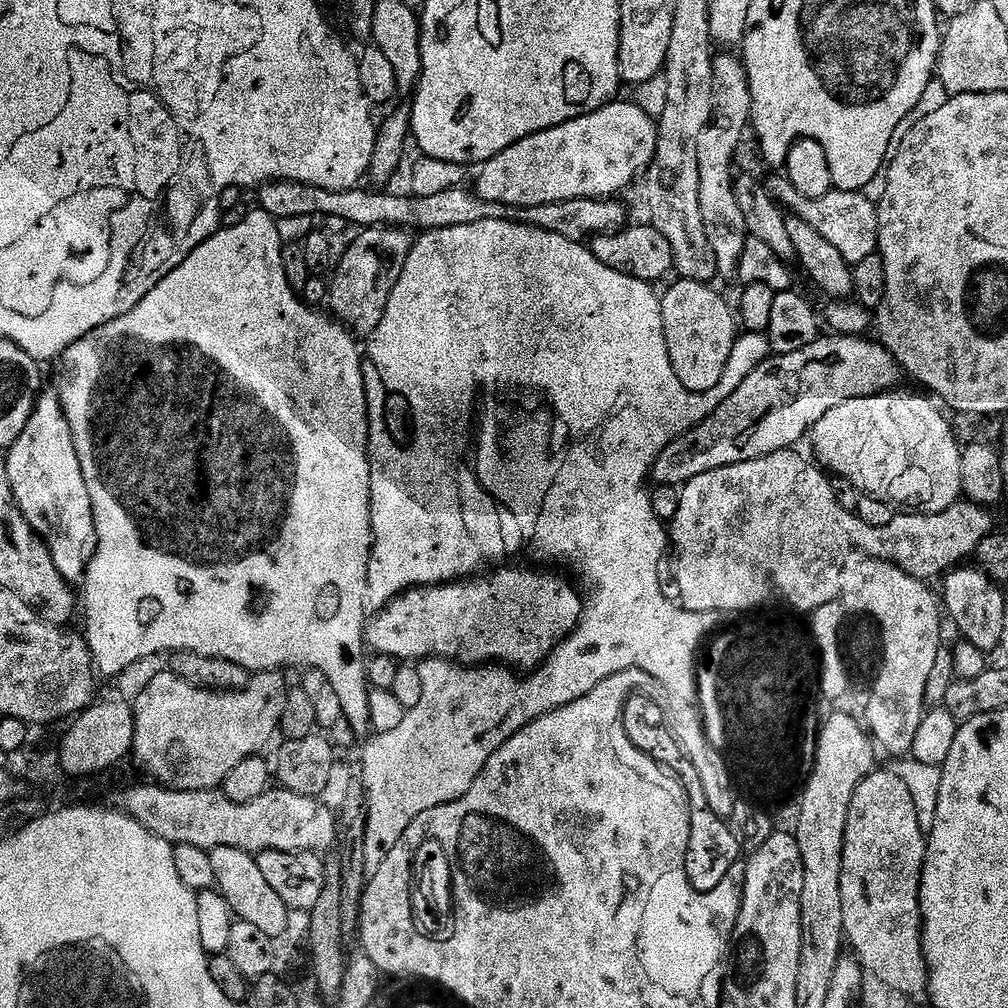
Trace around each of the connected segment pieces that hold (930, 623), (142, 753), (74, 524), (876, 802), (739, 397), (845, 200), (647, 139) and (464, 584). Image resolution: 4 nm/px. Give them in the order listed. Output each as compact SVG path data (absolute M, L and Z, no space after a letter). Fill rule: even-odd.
M852 559L840 569L839 596L848 600L852 608L868 608L868 612L876 612L876 616L884 620L884 632L888 632L888 664L884 664L880 688L876 688L876 696L872 696L872 712L864 716L866 728L881 753L889 752L892 758L904 758L912 751L914 733L926 711L926 681L934 667L934 657L942 647L942 608L937 597L936 600L932 597L928 589L931 587L925 581L884 560Z
M160 670L156 673L155 678L145 688L139 689L135 693L136 700L132 704L132 713L136 716L134 722L134 736L132 738L131 759L136 759L136 764L145 772L149 781L157 784L163 784L166 788L174 790L216 790L223 785L226 774L230 774L230 770L234 770L234 766L238 766L238 762L242 762L246 758L257 755L261 751L260 747L267 742L273 735L277 735L280 727L280 718L284 709L284 698L286 695L286 687L284 688L283 671L274 672L257 672L249 679L247 685L238 692L211 692L208 688L196 688L190 682L186 682L182 678L178 678L171 670Z
M55 391L39 393L30 422L26 422L26 430L7 449L6 459L16 505L47 546L60 579L83 581L96 552L96 527L92 524L90 494L86 490L86 478L82 478L78 452L74 450L74 438Z
M880 770L872 771L858 786L858 790L854 790L854 798L850 798L850 810L846 818L844 849L842 850L842 922L844 923L844 935L850 948L852 944L853 950L856 951L853 953L855 959L860 961L861 968L876 972L877 976L881 977L887 985L894 986L895 989L900 990L902 994L909 998L920 995L923 997L928 991L928 967L924 957L922 925L920 922L920 883L922 882L922 870L924 869L927 849L926 833L918 822L918 810L914 810L914 798L910 798L910 790L906 787L906 782L902 782L902 778L898 778L898 774L894 774L890 770L884 770L884 772L880 772Z
M821 335L810 346L802 346L802 350L794 350L794 354L772 354L764 360L730 398L726 398L700 424L696 424L689 432L683 432L662 454L658 454L656 465L650 476L656 484L683 486L690 478L698 478L698 474L706 474L710 470L718 470L722 466L734 466L738 462L750 462L758 458L766 458L775 452L792 450L800 439L807 437L813 425L826 414L828 408L838 406L850 398L866 398L877 396L879 392L890 392L902 380L900 367L883 344L875 339L868 340L864 336Z
M783 175L774 177L770 182L767 181L766 187L778 205L785 209L788 207L787 211L791 215L808 223L809 226L814 226L814 230L818 230L818 234L822 234L822 238L826 238L826 242L830 242L830 246L834 246L834 250L838 250L838 254L842 254L842 258L847 264L857 264L862 262L862 258L877 255L878 214L876 204L868 200L863 191L833 190L822 194L822 198L808 200L802 194L798 194L798 190L794 190L794 186Z
M633 102L603 104L597 112L588 112L553 128L530 134L514 146L502 150L479 169L474 191L482 200L493 200L511 208L533 208L563 200L602 200L615 197L632 179L647 169L656 149L657 121Z
M504 566L504 567L501 567L501 568L504 568L504 569L502 569L502 570L501 570L501 572L496 572L496 573L494 573L494 574L493 574L493 576L492 576L492 577L488 577L488 576L484 576L484 575L485 575L485 574L480 574L480 575L477 575L477 576L476 576L476 577L475 577L475 578L465 578L465 579L462 579L462 580L457 580L457 581L455 581L455 582L453 582L453 583L451 583L451 584L433 584L433 585L431 585L431 586L421 586L421 587L418 587L418 588L409 588L409 589L408 589L408 591L406 591L406 592L402 592L402 593L400 593L400 595L398 595L398 596L396 596L396 597L395 597L395 598L394 598L394 599L393 599L393 600L392 600L392 601L391 601L391 602L389 602L389 604L385 604L385 605L384 605L384 607L383 607L383 608L381 608L381 610L379 610L379 611L377 611L377 612L376 612L376 613L375 613L375 614L372 614L372 615L369 615L369 616L368 616L368 617L367 617L367 620L366 620L366 623L365 623L365 626L364 626L364 629L363 629L363 631L362 631L362 640L363 640L363 643L364 643L364 644L365 644L365 645L367 645L367 647L368 647L368 644L369 644L369 646L370 646L370 647L372 647L372 649L371 649L371 651L372 651L372 652L373 652L373 653L375 653L375 655L377 655L377 656L393 656L393 657L394 657L394 659L396 659L396 661L397 661L397 662L419 662L419 661L421 661L421 660L423 660L423 659L425 659L425 658L443 658L443 659L445 659L445 660L450 660L450 661L453 661L453 662L455 662L455 663L457 663L457 664L459 664L459 665L461 665L461 666L484 666L484 665L487 665L487 664L488 664L488 663L489 663L489 662L495 662L495 663L496 663L496 664L497 664L497 665L500 665L500 666L507 666L507 667L509 667L509 668L511 668L511 669L513 669L513 670L535 670L535 669L537 669L537 668L539 668L539 667L540 667L540 665L541 665L541 664L543 664L543 663L544 663L544 660L545 660L545 658L546 658L546 657L547 657L547 656L549 656L549 654L551 654L551 653L552 653L552 652L553 652L553 650L555 650L555 648L557 648L557 647L558 647L558 645L559 645L559 644L560 644L560 643L562 643L562 642L563 642L563 640L567 640L567 639L568 639L568 635L569 635L569 634L571 634L571 633L572 633L572 631L573 631L573 630L575 630L575 629L576 629L576 627L577 627L577 626L578 626L578 622L579 622L579 621L580 621L580 615L581 615L581 613L583 613L583 612L584 612L584 600L583 600L583 599L582 599L582 596L581 596L581 593L580 593L580 592L579 592L579 591L578 591L578 588L577 588L577 585L576 585L576 584L575 584L575 583L573 583L573 584L574 584L574 585L572 585L572 584L571 584L571 582L570 582L570 581L568 581L568 580L567 580L567 578L566 578L566 577L564 577L564 576L559 576L559 574L560 574L560 575L564 575L564 574L561 574L561 573L560 573L560 572L559 572L559 571L556 571L556 570L540 570L540 571L544 571L544 572L523 572L523 570L522 570L522 569L520 569L520 568L508 568L508 567L512 567L512 566Z

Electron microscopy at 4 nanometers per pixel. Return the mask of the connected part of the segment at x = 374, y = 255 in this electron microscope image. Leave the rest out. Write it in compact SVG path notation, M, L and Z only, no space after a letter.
M381 226L379 228L365 228L341 251L340 261L335 270L332 271L327 281L328 297L327 307L331 315L339 320L345 328L351 330L357 337L367 338L372 331L382 322L382 314L386 310L386 302L402 274L402 266L406 266L406 258L410 254L414 243L413 237L403 228Z

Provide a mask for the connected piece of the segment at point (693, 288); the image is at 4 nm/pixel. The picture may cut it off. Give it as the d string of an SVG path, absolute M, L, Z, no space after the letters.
M677 279L675 283L669 286L668 293L663 293L660 296L662 326L664 327L670 366L674 370L678 382L682 382L682 386L687 392L715 392L720 387L720 379L726 370L726 362L730 358L738 339L738 320L734 315L733 305L731 308L712 289L711 283L699 284L693 280L682 279Z

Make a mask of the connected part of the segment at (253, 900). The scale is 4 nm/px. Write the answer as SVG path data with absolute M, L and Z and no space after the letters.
M218 846L211 849L208 856L216 880L215 891L228 903L233 917L250 922L250 926L258 926L258 930L262 930L262 934L267 936L281 934L282 930L286 929L289 908L266 882L262 870L258 870L255 855L230 846Z

